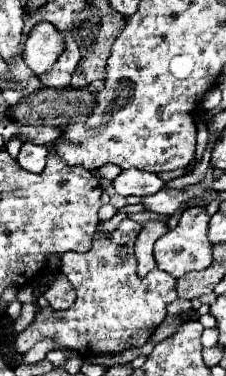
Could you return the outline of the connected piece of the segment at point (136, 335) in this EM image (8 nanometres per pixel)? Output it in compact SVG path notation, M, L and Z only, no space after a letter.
M124 219L110 239L96 235L88 253L66 253L62 257L62 273L74 285L78 297L68 311L52 311L50 307L40 309L34 323L16 337L18 353L26 353L46 337L52 337L58 345L90 355L138 349L148 341L154 329L164 321L166 307L176 301L178 295L176 279L166 271L154 269L146 275L146 279L138 279L134 265L134 241L142 227L142 223Z

